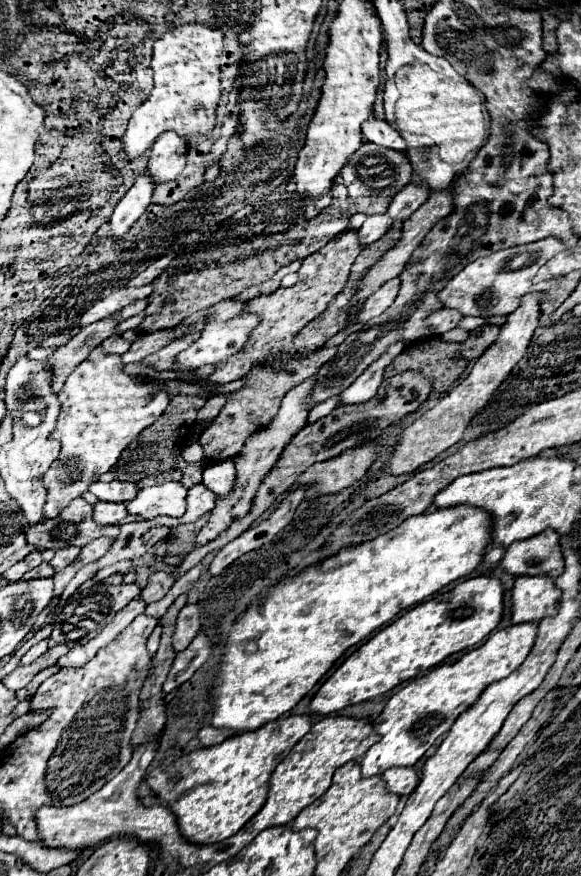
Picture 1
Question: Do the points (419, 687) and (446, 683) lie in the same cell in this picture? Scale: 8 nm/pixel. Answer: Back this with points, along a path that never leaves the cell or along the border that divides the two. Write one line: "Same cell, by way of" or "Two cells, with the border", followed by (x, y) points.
Same cell, by way of (429, 686)

